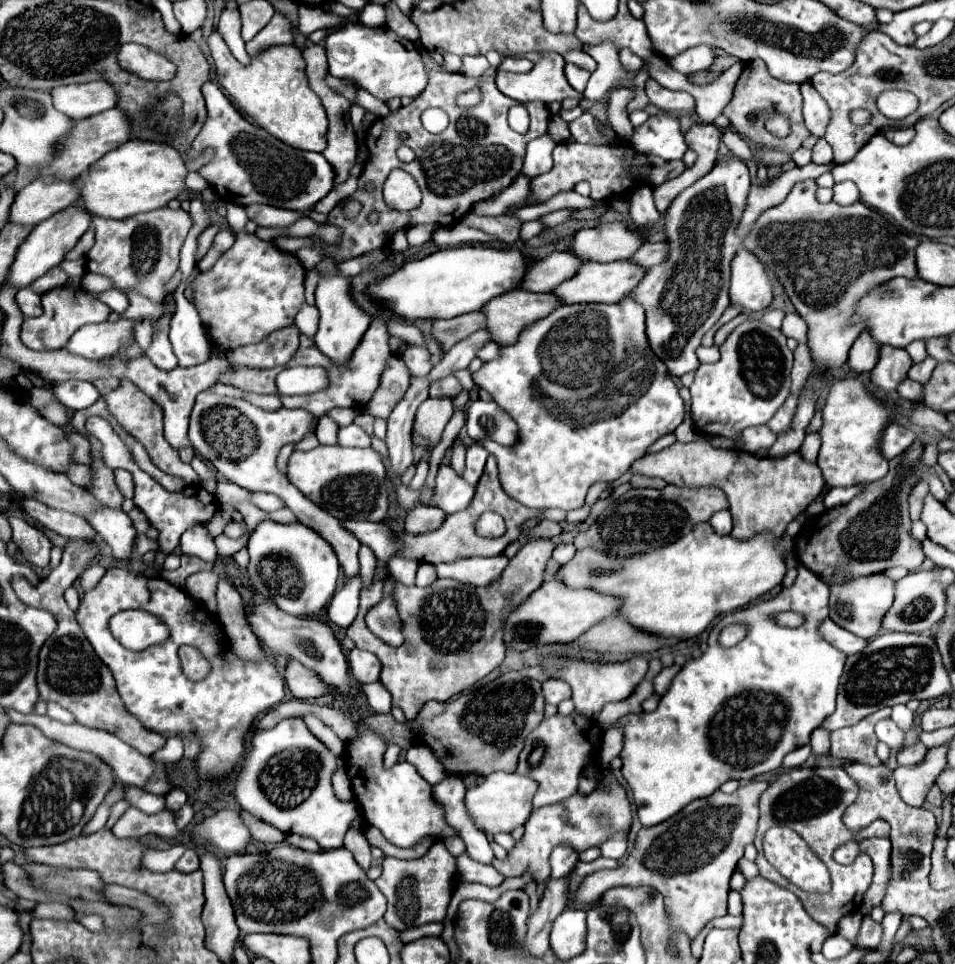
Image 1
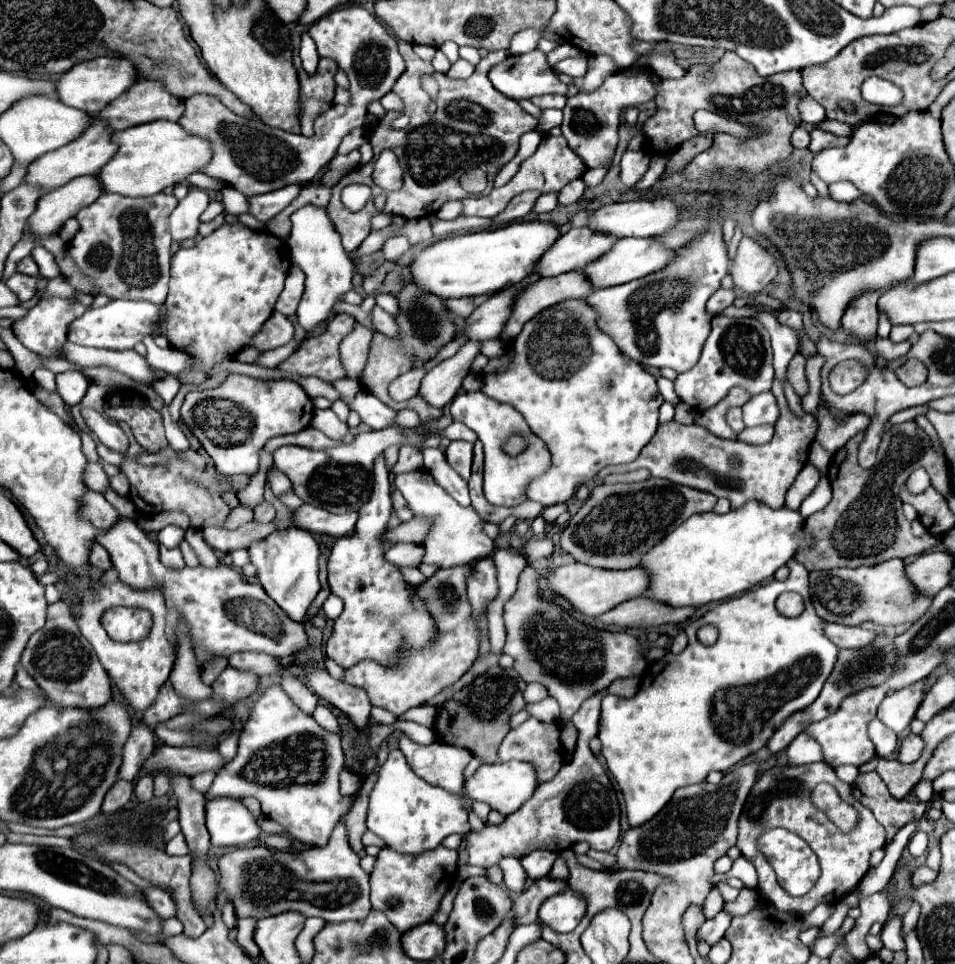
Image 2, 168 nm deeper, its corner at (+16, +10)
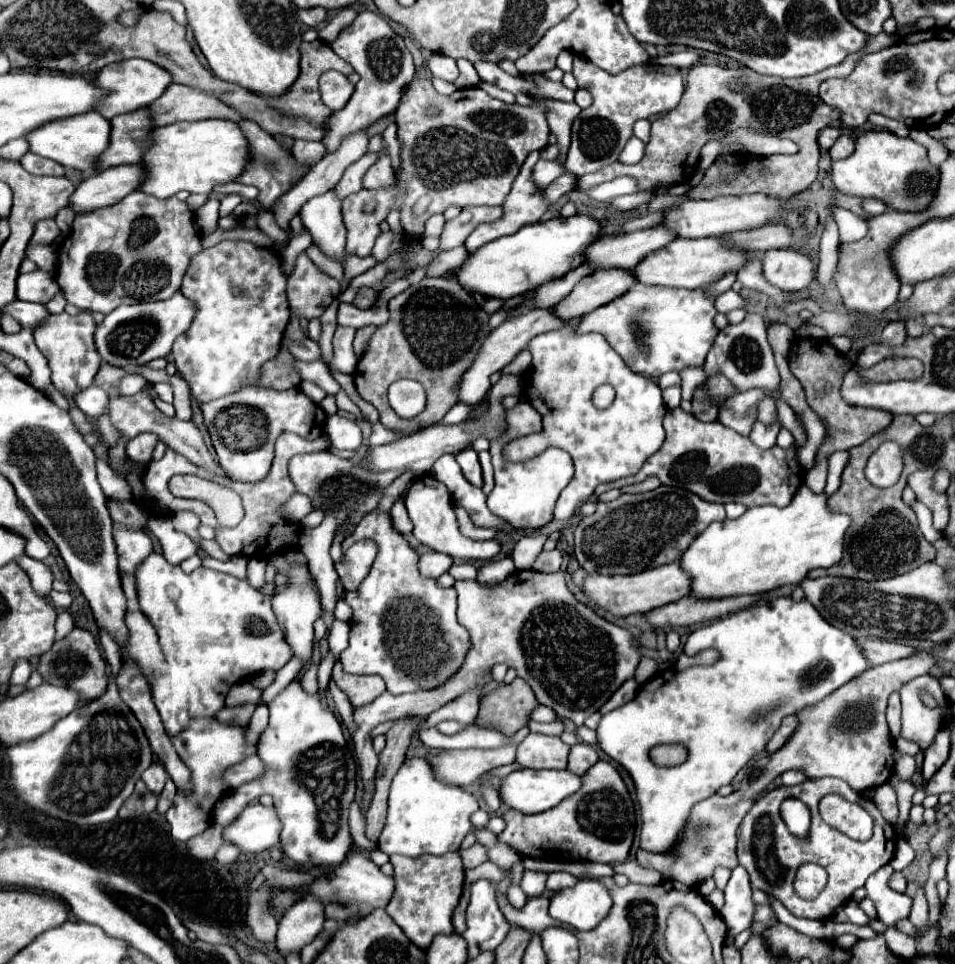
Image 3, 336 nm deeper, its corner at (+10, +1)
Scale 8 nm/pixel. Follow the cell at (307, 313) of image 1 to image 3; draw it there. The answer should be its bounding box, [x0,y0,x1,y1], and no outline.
[288,252,340,318]

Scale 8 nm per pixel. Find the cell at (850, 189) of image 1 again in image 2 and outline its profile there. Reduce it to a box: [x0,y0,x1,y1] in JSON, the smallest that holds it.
[828,181,862,201]

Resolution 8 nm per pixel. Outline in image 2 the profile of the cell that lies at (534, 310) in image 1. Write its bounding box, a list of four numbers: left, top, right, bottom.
[500,271,592,343]

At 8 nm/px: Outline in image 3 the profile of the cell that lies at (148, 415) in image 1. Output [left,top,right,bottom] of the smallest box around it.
[126,434,158,464]

